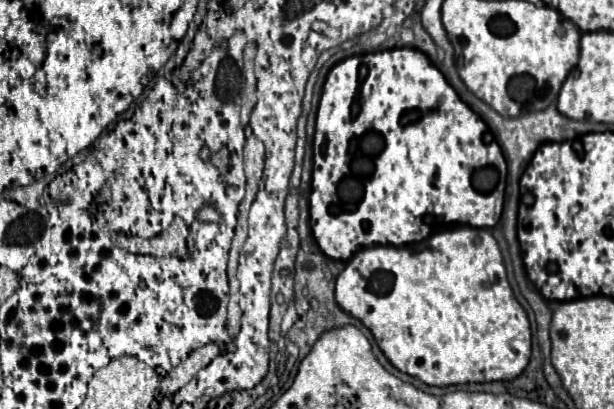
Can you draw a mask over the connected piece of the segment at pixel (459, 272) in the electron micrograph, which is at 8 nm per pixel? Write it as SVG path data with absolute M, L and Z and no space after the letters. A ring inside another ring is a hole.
M456 225L404 247L366 247L338 275L336 303L344 313L360 319L372 331L382 353L398 371L426 385L448 387L512 381L524 371L530 359L530 323L514 299L498 243L488 229Z

